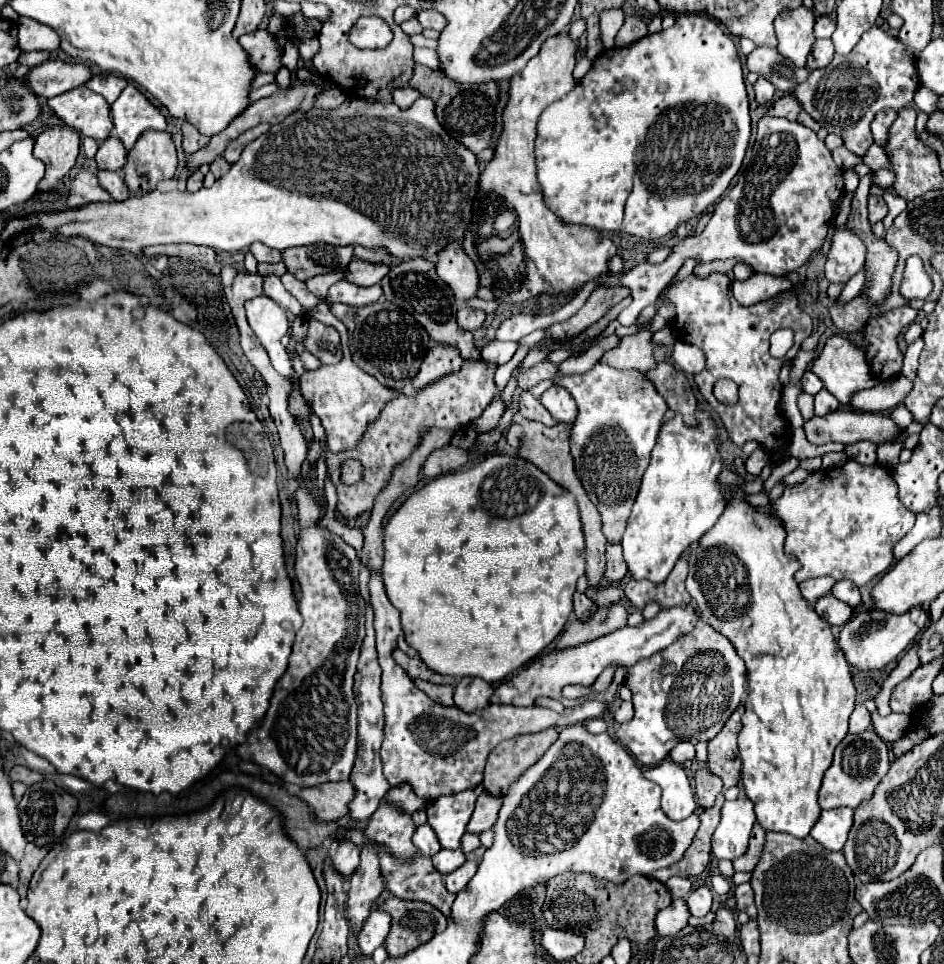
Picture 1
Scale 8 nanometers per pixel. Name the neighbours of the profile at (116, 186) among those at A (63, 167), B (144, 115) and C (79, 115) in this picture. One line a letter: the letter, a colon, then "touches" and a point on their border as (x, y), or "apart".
A: apart
B: apart
C: apart

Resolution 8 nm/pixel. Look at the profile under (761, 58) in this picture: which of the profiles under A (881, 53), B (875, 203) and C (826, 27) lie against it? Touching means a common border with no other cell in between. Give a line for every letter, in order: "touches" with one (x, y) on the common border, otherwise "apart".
A: touches (803, 81)
B: apart
C: apart

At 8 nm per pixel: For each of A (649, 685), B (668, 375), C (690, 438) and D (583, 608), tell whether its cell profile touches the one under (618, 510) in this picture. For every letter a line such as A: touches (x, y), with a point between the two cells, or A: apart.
A: apart
B: touches (655, 389)
C: touches (640, 482)
D: apart

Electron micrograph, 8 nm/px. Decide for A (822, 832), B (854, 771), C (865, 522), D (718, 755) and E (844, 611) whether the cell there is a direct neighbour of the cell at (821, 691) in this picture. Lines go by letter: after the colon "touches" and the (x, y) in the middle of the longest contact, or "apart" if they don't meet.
A: touches (815, 822)
B: touches (826, 770)
C: touches (785, 547)
D: touches (737, 743)
E: touches (820, 616)

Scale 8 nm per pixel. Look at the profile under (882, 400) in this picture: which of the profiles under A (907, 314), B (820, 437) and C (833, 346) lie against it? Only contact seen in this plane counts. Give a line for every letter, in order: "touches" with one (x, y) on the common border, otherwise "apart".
A: touches (890, 378)
B: touches (866, 411)
C: touches (860, 390)

